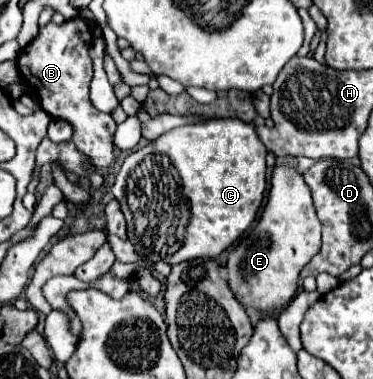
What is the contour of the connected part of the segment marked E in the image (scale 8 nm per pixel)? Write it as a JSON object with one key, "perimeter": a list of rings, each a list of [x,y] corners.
{"perimeter":[[[277,165],[273,169],[267,205],[253,229],[253,237],[255,239],[243,239],[235,251],[229,253],[229,285],[247,307],[257,311],[283,309],[297,293],[301,269],[321,249],[321,223],[315,215],[309,187],[303,175],[291,165]]]}

